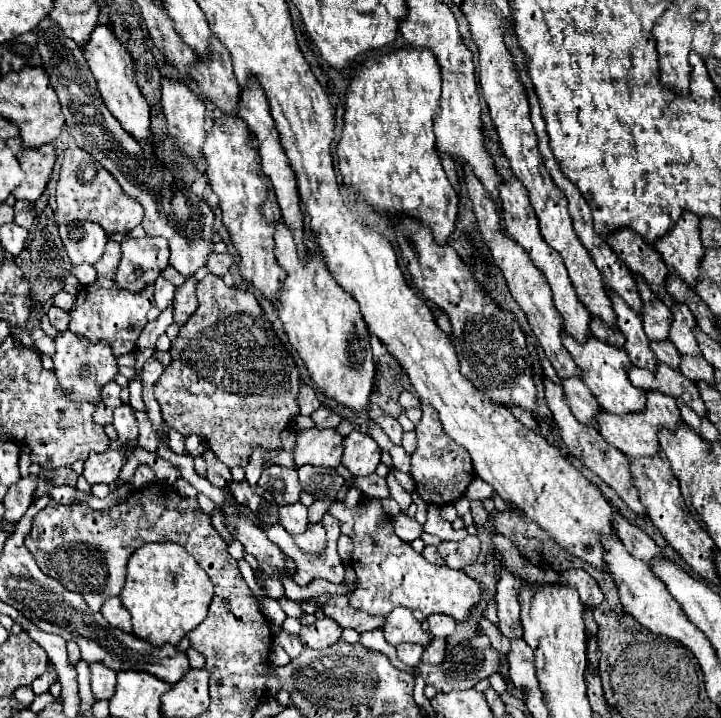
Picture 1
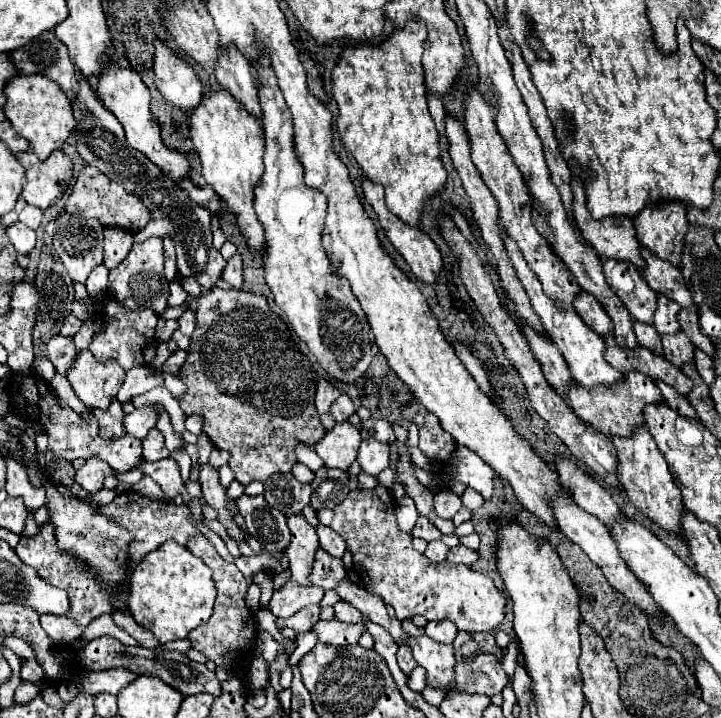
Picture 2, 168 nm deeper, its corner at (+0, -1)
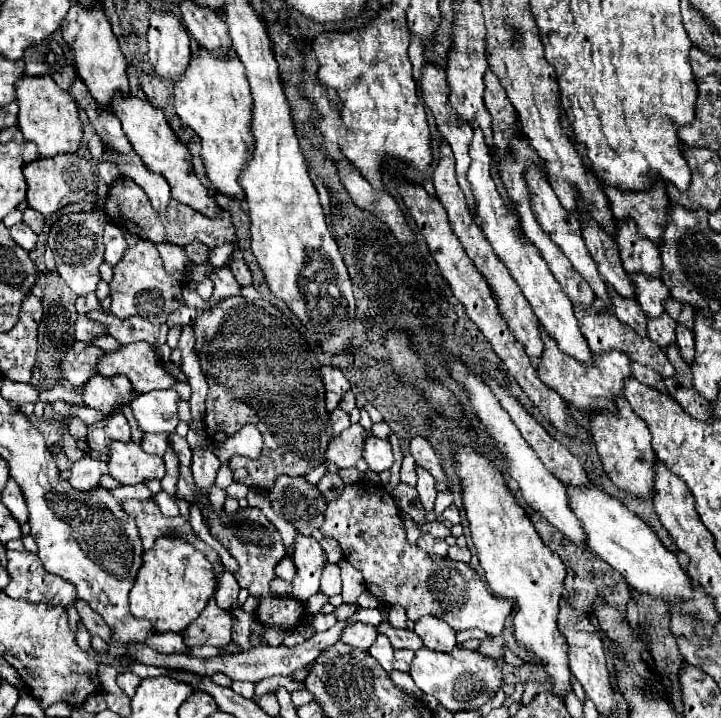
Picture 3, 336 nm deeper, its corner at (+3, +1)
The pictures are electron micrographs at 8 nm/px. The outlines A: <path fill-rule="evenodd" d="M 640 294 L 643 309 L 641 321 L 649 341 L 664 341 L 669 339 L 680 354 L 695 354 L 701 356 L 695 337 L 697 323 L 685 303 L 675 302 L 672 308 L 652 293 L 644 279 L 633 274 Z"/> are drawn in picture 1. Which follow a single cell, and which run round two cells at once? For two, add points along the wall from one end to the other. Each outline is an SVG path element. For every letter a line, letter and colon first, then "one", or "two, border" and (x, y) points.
A: two, border (671, 308), (670, 323), (668, 338)

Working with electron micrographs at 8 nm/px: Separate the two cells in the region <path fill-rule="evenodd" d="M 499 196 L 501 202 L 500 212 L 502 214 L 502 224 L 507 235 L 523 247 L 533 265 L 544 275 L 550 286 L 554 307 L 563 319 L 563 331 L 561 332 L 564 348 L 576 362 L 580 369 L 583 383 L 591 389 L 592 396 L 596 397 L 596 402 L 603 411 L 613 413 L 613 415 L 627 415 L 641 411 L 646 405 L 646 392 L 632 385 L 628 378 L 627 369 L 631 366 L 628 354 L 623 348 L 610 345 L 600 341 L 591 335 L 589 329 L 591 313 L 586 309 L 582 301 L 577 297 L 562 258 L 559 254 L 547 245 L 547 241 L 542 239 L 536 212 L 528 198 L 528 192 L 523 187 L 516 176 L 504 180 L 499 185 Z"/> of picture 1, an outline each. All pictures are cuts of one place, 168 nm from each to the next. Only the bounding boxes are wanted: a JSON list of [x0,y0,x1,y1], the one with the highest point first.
[[499,176,591,343],[561,330,646,415]]

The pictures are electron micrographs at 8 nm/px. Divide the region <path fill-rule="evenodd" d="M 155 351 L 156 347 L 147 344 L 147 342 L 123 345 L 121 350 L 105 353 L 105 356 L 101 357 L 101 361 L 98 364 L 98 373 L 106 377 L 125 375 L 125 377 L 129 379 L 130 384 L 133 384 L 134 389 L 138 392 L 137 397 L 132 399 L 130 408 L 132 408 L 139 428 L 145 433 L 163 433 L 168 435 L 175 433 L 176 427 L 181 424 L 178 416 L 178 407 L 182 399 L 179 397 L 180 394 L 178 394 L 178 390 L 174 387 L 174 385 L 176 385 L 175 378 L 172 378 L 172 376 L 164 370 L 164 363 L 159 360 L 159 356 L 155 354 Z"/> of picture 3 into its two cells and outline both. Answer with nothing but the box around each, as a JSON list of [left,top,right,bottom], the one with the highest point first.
[[98,342,176,395],[130,387,182,435]]

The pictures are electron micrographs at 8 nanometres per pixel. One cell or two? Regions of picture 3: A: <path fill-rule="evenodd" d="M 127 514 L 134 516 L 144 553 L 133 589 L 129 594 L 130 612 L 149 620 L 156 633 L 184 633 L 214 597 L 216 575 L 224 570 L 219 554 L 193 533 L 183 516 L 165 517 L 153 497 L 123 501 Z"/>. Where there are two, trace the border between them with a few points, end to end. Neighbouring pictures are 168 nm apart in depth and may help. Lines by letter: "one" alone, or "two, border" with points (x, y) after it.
A: two, border (144, 551), (161, 535), (177, 535), (205, 556), (213, 566), (215, 575)

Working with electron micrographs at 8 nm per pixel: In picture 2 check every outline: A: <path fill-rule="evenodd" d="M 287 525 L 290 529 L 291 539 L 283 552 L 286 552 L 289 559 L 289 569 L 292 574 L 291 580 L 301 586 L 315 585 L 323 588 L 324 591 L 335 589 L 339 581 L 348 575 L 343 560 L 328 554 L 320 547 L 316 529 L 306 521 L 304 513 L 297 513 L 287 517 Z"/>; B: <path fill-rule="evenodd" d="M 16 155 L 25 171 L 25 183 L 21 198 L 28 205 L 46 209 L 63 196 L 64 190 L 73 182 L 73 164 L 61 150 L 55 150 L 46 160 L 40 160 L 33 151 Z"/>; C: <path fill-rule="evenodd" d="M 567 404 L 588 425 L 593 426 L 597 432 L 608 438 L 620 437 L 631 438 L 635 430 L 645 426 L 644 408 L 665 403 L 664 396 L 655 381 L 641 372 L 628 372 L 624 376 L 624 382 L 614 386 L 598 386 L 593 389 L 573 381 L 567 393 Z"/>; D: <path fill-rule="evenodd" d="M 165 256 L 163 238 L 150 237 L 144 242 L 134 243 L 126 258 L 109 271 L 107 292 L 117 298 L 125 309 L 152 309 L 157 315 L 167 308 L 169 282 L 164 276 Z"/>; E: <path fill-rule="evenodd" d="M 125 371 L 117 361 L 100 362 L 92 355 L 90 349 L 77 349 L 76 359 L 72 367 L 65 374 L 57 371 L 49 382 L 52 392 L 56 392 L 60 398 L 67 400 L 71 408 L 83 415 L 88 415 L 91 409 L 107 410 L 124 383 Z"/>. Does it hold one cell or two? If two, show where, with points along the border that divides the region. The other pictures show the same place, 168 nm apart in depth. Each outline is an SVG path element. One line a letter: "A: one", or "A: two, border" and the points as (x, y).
A: two, border (318, 544), (310, 571), (306, 577), (310, 584)
B: one
C: one
D: one
E: two, border (66, 375), (65, 377), (73, 390), (73, 394), (90, 409)

